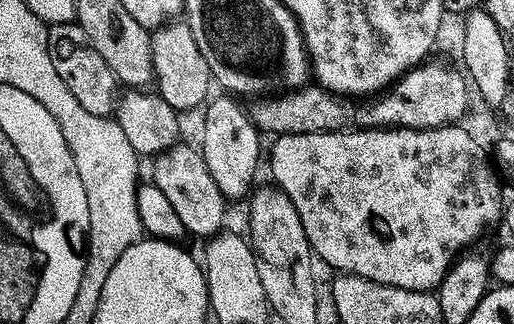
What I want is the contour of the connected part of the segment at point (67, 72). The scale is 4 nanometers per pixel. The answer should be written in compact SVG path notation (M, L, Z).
M79 25L51 26L49 31L52 64L56 72L60 72L60 80L68 84L68 92L72 92L72 96L80 100L81 106L87 112L92 112L92 116L110 118L115 113L116 99L120 94L120 83L112 68L89 43L88 36Z

